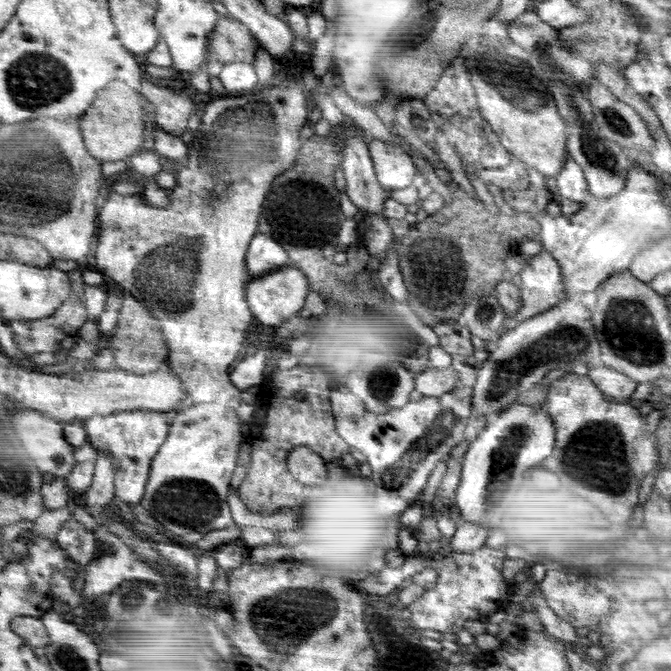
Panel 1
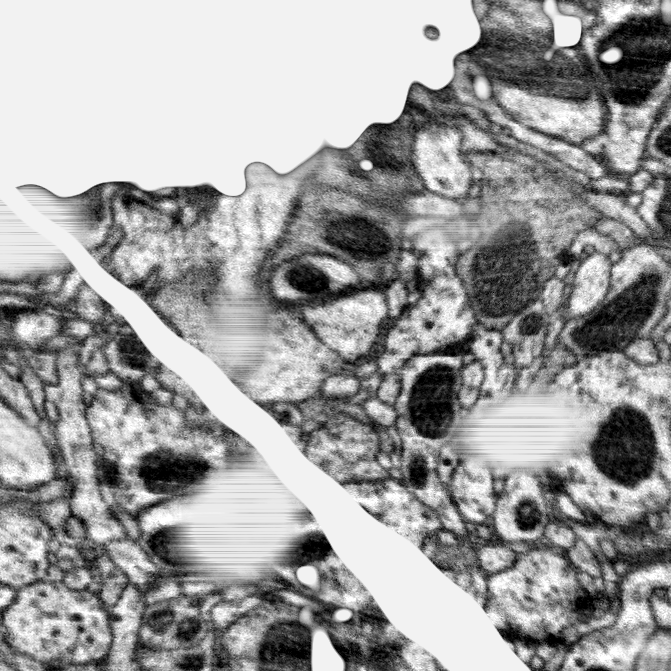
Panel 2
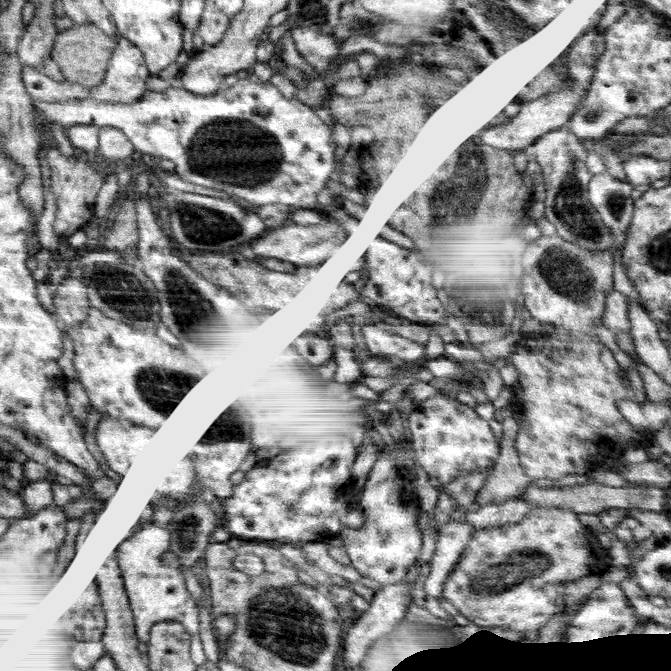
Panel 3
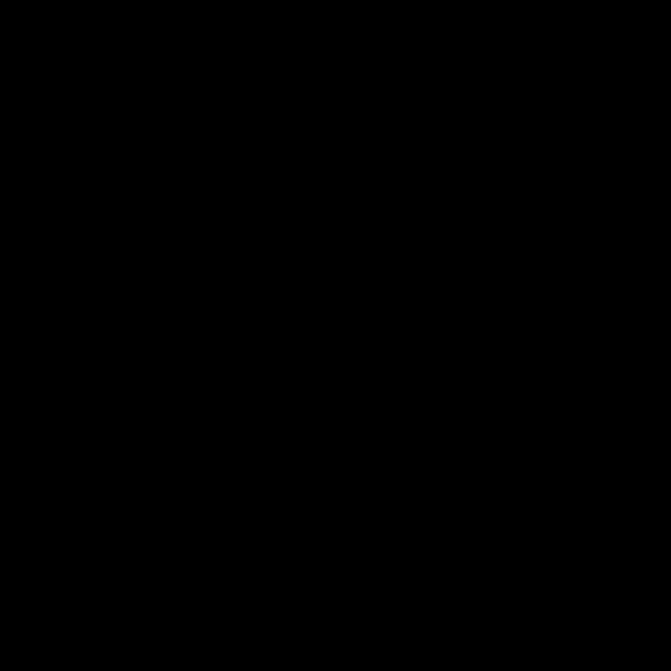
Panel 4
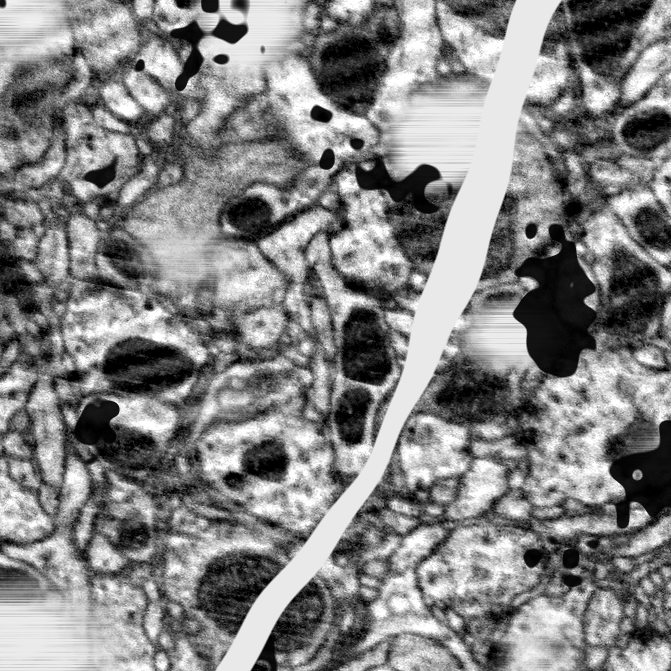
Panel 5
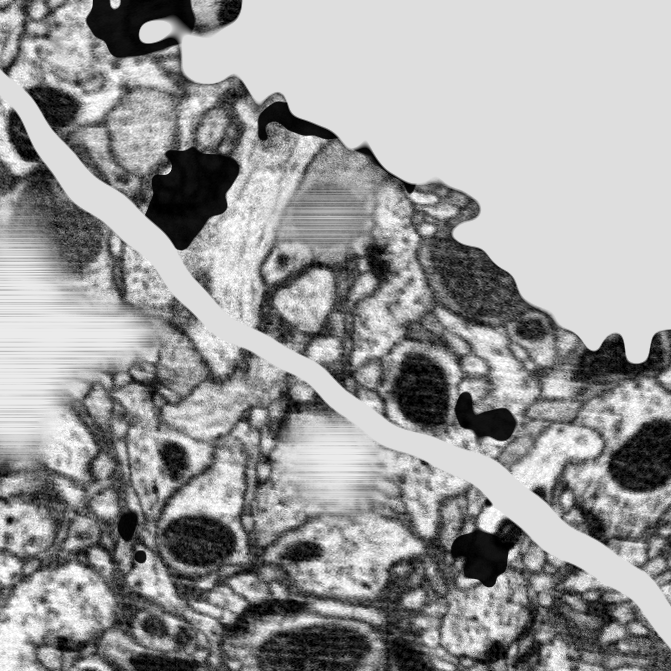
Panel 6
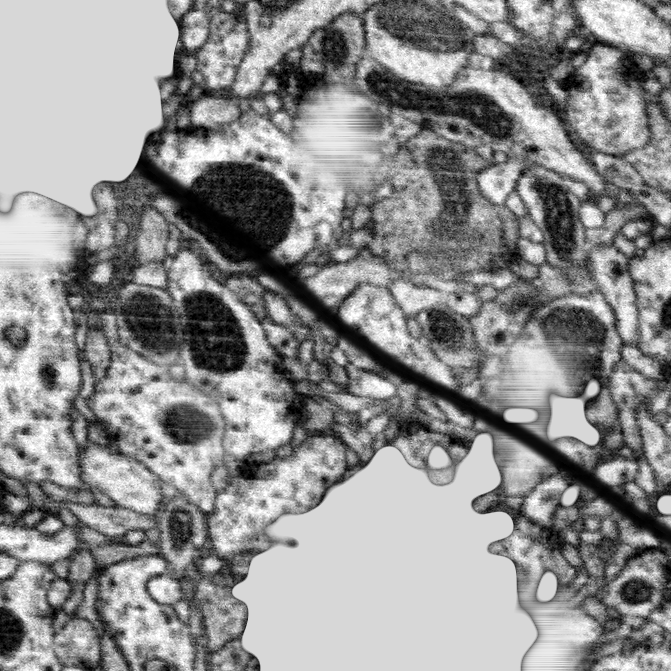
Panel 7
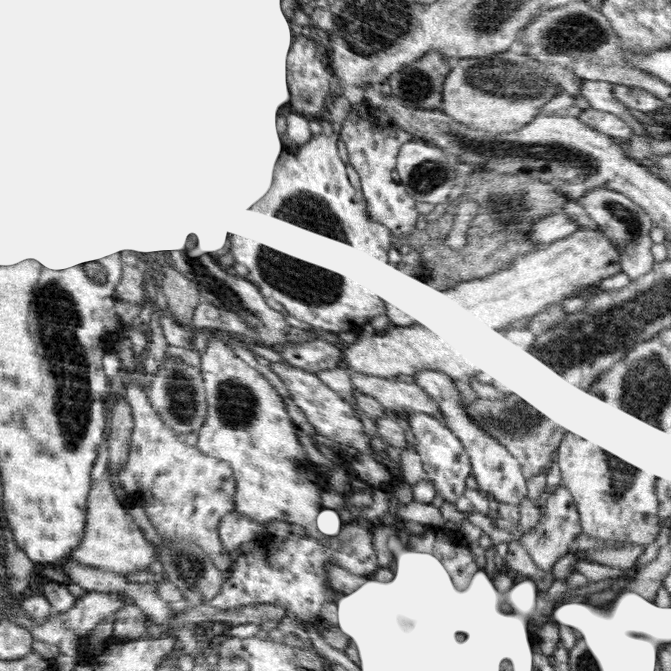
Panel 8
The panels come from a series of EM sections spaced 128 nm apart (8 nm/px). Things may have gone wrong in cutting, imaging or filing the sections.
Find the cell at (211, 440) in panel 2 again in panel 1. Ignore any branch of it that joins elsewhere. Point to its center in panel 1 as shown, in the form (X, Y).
(131, 439)

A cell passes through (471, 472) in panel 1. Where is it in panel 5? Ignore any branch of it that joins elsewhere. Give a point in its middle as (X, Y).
(480, 488)

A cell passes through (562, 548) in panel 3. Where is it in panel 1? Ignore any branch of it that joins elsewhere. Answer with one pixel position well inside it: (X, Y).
(471, 585)

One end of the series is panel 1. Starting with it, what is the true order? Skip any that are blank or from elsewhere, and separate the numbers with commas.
1, 6, 2, 5, 3, 7, 8

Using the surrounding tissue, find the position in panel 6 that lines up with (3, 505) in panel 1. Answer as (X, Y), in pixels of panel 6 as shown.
(40, 531)

